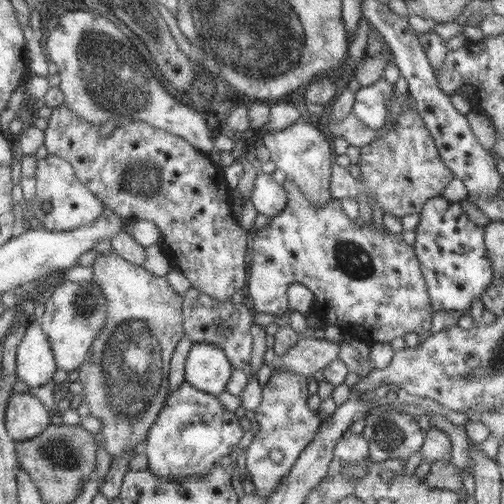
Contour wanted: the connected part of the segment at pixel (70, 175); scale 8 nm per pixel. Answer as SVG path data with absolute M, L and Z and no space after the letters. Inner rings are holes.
M48 154L45 159L39 159L37 170L37 195L33 201L36 224L50 230L69 231L81 226L91 225L100 218L105 204L87 186L80 182L75 167L60 155ZM46 202L53 203L50 210L46 210Z

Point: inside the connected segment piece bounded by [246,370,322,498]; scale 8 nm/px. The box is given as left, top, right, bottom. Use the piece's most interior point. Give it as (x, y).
(287, 424)

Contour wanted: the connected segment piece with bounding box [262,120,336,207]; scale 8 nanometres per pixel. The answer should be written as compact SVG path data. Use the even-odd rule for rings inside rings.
M298 120L284 130L268 130L262 140L265 147L270 151L270 160L276 164L276 169L284 172L288 180L298 185L301 193L304 193L314 206L322 206L329 200L334 199L328 190L333 170L336 168L330 159L330 156L332 156L332 145L330 144L332 142L324 134L322 128Z

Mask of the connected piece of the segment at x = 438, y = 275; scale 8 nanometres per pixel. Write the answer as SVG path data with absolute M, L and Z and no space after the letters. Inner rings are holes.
M442 195L428 199L419 213L420 221L415 228L417 237L414 248L430 293L431 315L439 310L464 310L468 313L471 302L481 298L481 294L495 277L493 262L485 245L484 227L470 221L458 201L450 201Z

